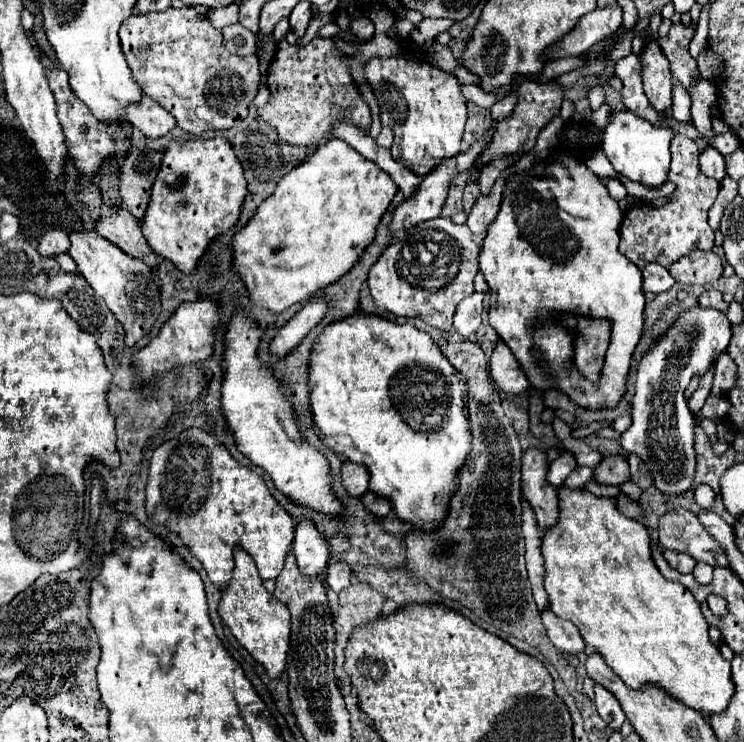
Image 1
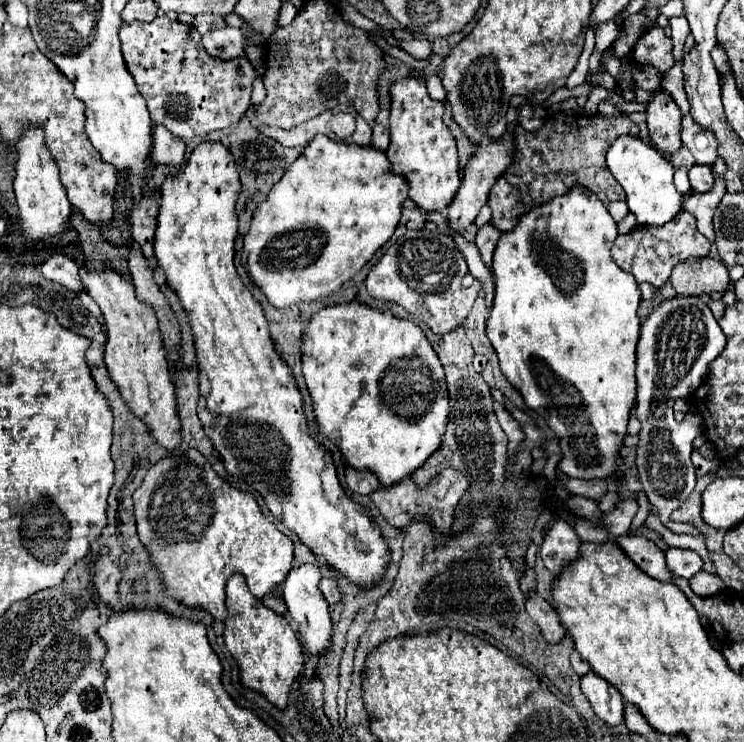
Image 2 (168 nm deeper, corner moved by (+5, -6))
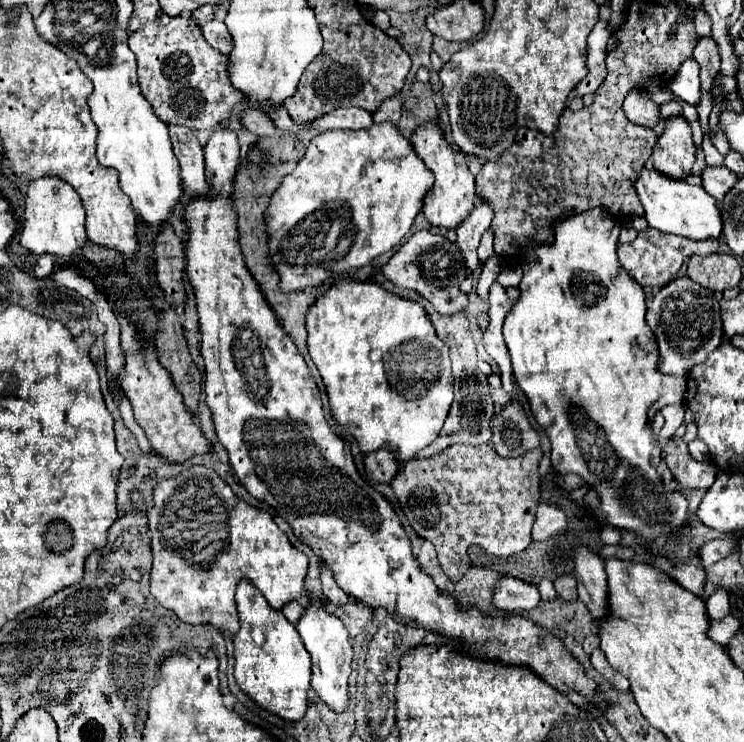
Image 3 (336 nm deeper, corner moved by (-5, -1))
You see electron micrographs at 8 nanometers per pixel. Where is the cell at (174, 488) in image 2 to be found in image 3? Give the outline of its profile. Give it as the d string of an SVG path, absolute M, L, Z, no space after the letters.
M192 468L176 478L160 480L154 488L154 508L148 514L152 530L154 566L150 572L150 592L168 610L186 624L212 624L220 632L238 634L234 592L240 580L256 586L274 610L282 610L288 602L298 600L304 590L308 558L296 550L278 530L266 510L254 508L234 496L230 486L210 468Z

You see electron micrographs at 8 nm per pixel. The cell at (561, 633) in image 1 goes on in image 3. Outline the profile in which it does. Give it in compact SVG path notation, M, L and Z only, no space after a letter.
M502 576L500 582L494 588L492 602L496 604L498 610L532 610L538 606L540 594L534 584Z

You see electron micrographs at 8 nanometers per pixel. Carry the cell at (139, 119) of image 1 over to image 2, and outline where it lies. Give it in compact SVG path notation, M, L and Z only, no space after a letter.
M156 125L152 129L152 151L150 159L154 163L168 163L168 165L182 165L184 161L184 141L172 135L166 127Z

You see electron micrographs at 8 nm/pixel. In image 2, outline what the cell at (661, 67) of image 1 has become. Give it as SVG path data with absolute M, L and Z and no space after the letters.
M664 89L652 91L652 97L646 103L648 131L652 145L666 157L680 149L680 109Z

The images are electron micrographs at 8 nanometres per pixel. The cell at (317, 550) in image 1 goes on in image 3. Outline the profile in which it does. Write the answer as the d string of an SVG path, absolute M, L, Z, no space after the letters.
M310 600L306 606L306 612L302 614L298 626L296 626L306 650L312 656L312 688L316 696L336 714L346 712L350 706L348 696L348 678L352 672L352 646L350 646L350 634L346 626L332 614L328 614L326 606L320 600Z

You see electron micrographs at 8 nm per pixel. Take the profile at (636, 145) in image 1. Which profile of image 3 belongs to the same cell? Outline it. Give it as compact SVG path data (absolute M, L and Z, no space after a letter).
M642 170L640 178L636 180L636 190L640 196L640 202L646 210L646 220L652 228L664 232L664 234L678 234L690 240L718 240L722 236L722 216L720 216L720 204L702 188L702 186L690 186L684 180L672 180L656 170L648 172Z

